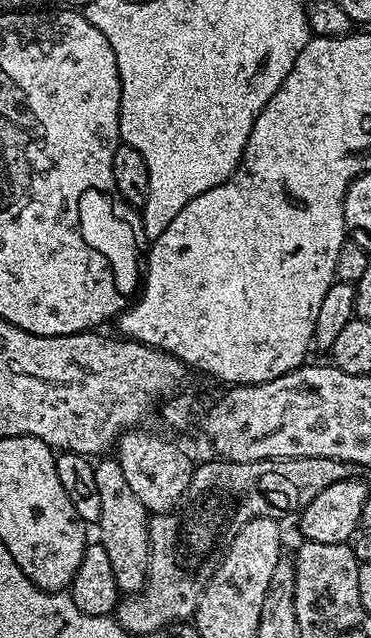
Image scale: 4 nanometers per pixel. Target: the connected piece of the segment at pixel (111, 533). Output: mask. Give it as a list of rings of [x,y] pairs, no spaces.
[[[103,458],[95,464],[97,488],[102,496],[102,515],[96,522],[100,535],[98,541],[109,556],[110,567],[114,570],[115,583],[121,594],[132,597],[143,592],[146,583],[152,546],[152,537],[148,535],[150,522],[146,508],[134,495],[130,483],[126,482],[119,460],[110,458]]]

